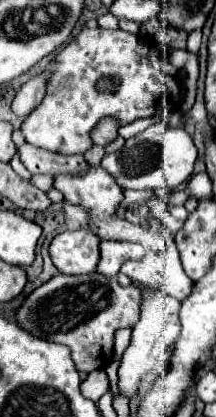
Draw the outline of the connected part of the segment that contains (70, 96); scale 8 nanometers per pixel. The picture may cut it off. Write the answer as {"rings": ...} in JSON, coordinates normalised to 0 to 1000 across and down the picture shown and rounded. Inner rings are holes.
{"rings":[[[384,67],[375,82],[264,129],[199,245],[106,288],[97,321],[116,341],[292,374],[394,369],[431,350],[421,312],[477,283],[532,283],[551,302],[579,302],[644,283],[718,278],[727,249],[764,225],[764,201],[819,197],[819,187],[755,177],[745,197],[690,134],[699,115],[653,86],[569,72]],[[477,187],[542,187],[542,206],[523,216],[458,216],[449,201]]]}

